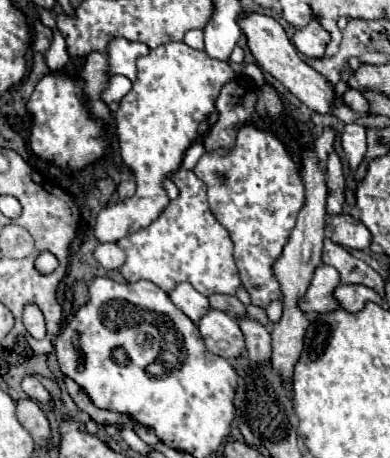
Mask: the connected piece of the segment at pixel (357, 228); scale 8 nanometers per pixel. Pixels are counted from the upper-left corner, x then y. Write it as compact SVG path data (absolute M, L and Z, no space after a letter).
M332 215L330 217L332 243L340 243L348 249L368 249L370 231L350 215Z

